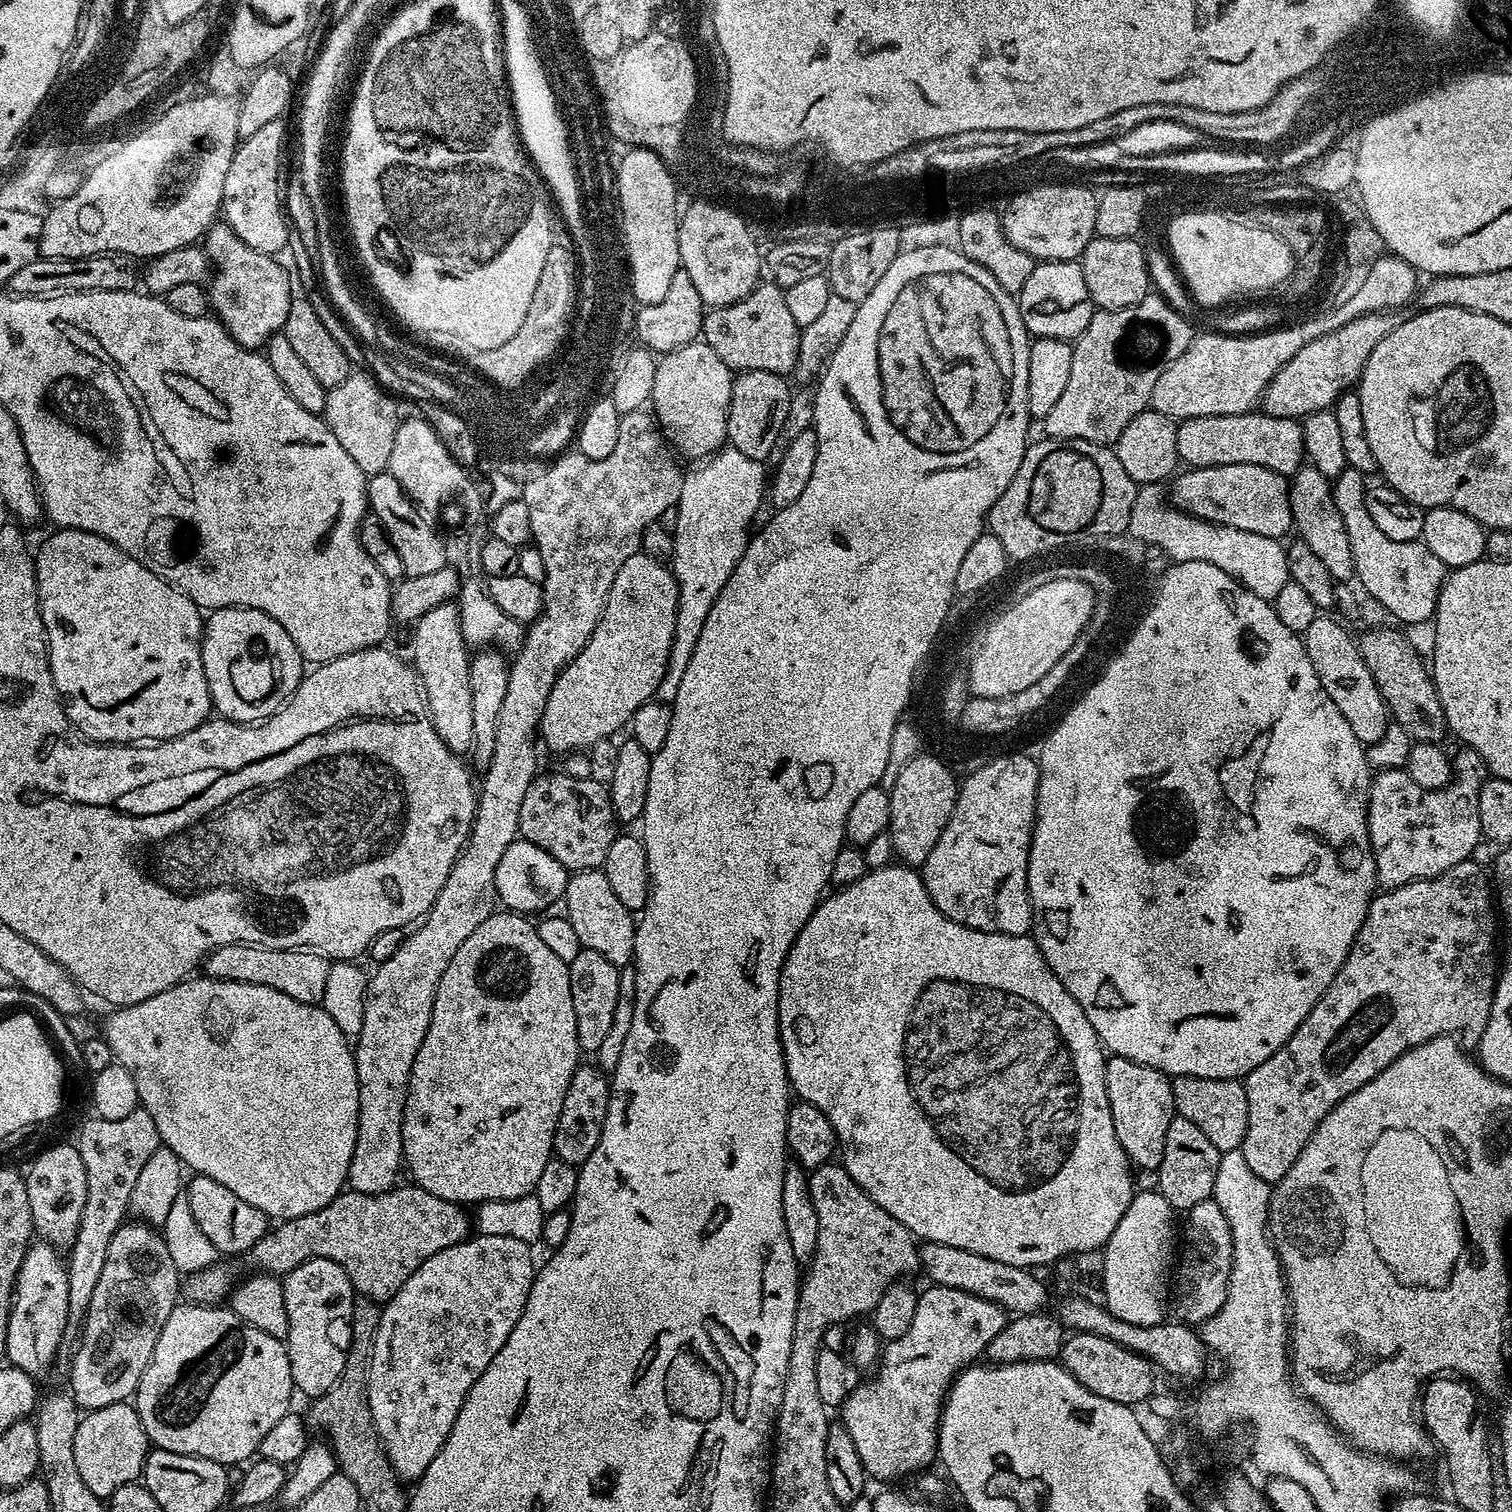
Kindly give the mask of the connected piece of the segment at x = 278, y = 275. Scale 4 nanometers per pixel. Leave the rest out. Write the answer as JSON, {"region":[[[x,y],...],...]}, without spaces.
{"region":[[[223,222],[208,229],[202,247],[214,269],[206,284],[206,293],[215,319],[242,347],[263,349],[269,336],[279,333],[284,327],[290,302],[294,299],[293,277],[290,272],[288,277],[287,270],[276,261],[279,259],[275,255],[246,246],[246,242],[242,242],[242,238],[238,238],[238,234]]]}

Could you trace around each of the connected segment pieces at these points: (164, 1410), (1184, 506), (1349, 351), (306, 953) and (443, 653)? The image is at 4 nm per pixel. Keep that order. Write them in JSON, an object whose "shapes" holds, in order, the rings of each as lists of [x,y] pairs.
{"shapes":[[[[180,1302],[170,1314],[170,1318],[166,1318],[166,1326],[162,1326],[162,1334],[158,1334],[158,1346],[154,1346],[154,1354],[142,1374],[140,1385],[136,1388],[134,1407],[140,1416],[140,1421],[146,1430],[149,1441],[155,1447],[174,1454],[206,1458],[225,1466],[240,1466],[251,1461],[259,1453],[262,1438],[265,1438],[266,1434],[281,1421],[283,1416],[290,1412],[293,1407],[291,1406],[292,1396],[294,1397],[294,1385],[290,1374],[290,1358],[285,1341],[274,1338],[270,1334],[242,1322],[242,1318],[238,1318],[232,1313],[231,1307]]],[[[1249,464],[1188,468],[1182,472],[1171,481],[1172,492],[1170,488],[1171,503],[1181,512],[1187,512],[1199,520],[1208,520],[1211,524],[1225,524],[1275,540],[1293,531],[1294,521],[1288,497],[1289,477],[1266,466]]],[[[1388,310],[1368,312],[1302,346],[1302,350],[1298,350],[1298,354],[1294,354],[1294,358],[1290,358],[1290,362],[1286,362],[1286,366],[1282,366],[1282,370],[1278,370],[1266,386],[1262,397],[1263,412],[1274,418],[1300,420],[1315,412],[1331,409],[1337,398],[1359,381],[1374,346],[1378,346],[1378,342],[1382,342],[1382,338],[1396,327],[1397,317],[1392,316],[1395,315]]],[[[223,944],[214,948],[202,961],[202,972],[214,980],[246,982],[254,986],[270,986],[282,990],[290,998],[307,1004],[320,1004],[326,994],[328,957],[303,948],[262,948],[258,944]]],[[[452,602],[434,606],[415,621],[412,630],[410,663],[416,669],[416,679],[434,730],[450,751],[467,753],[474,738],[474,714],[470,695],[470,652],[460,629],[460,609]]]]}

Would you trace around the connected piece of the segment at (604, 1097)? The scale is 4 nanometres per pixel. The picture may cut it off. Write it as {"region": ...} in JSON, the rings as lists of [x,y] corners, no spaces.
{"region":[[[584,1062],[577,1067],[574,1078],[570,1078],[566,1098],[562,1098],[562,1114],[558,1114],[558,1126],[554,1130],[552,1151],[556,1158],[579,1166],[594,1154],[594,1146],[598,1146],[598,1138],[602,1138],[602,1126],[606,1122],[609,1087],[609,1077],[595,1063]]]}

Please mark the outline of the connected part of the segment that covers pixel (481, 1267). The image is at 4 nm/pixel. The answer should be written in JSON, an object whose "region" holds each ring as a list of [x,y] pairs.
{"region":[[[473,1235],[446,1250],[438,1250],[381,1307],[372,1357],[368,1359],[368,1405],[388,1461],[404,1482],[421,1480],[434,1454],[442,1450],[470,1386],[482,1378],[482,1370],[494,1362],[494,1354],[506,1346],[510,1330],[518,1326],[537,1269],[532,1268],[533,1249],[518,1238]]]}

